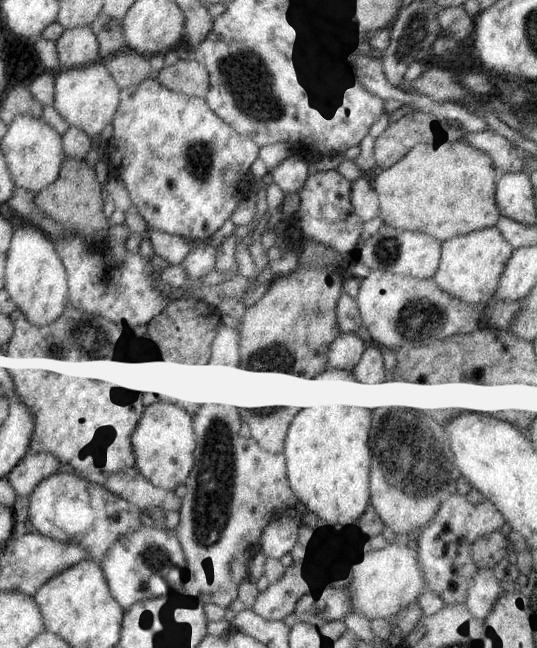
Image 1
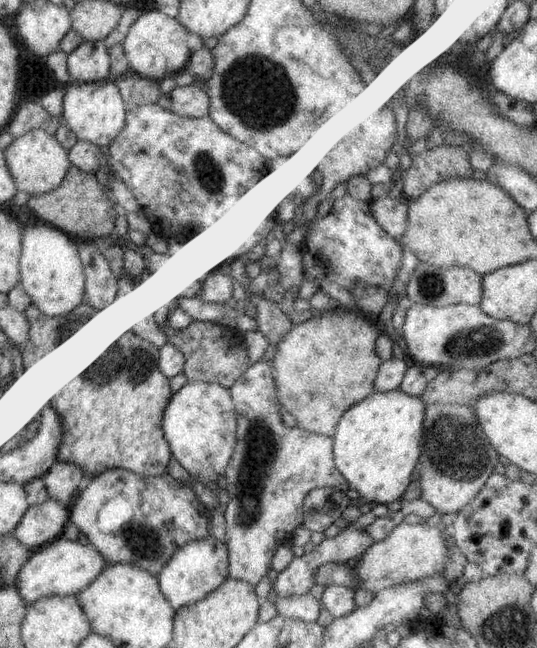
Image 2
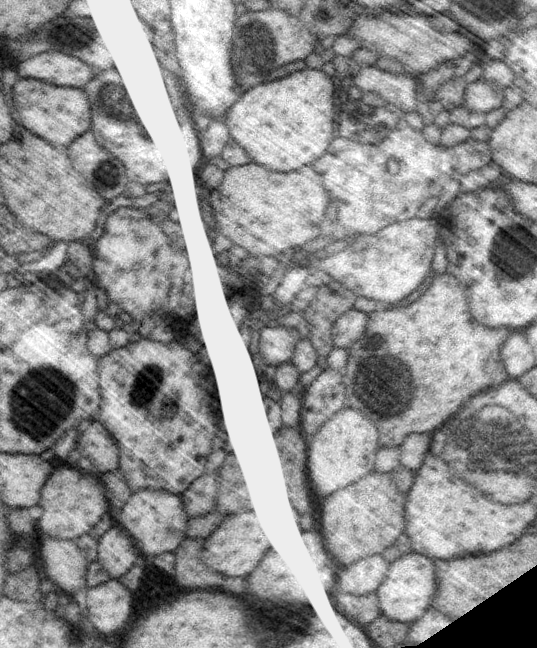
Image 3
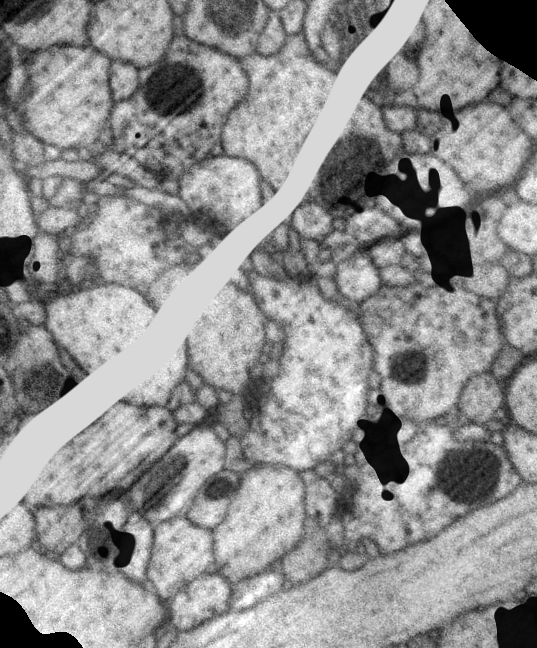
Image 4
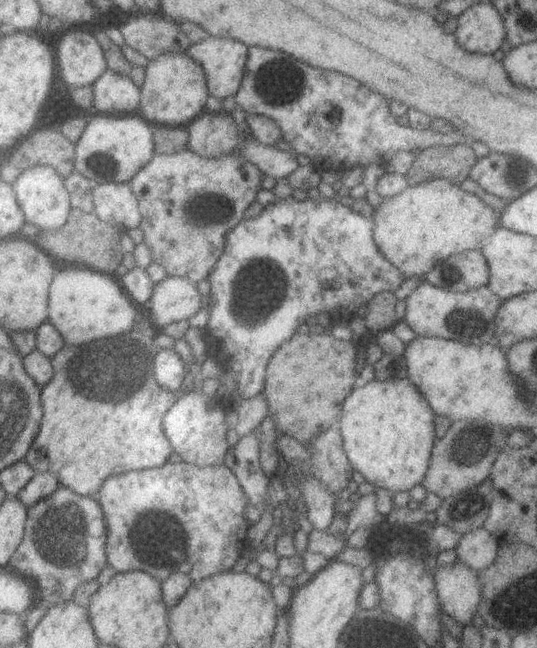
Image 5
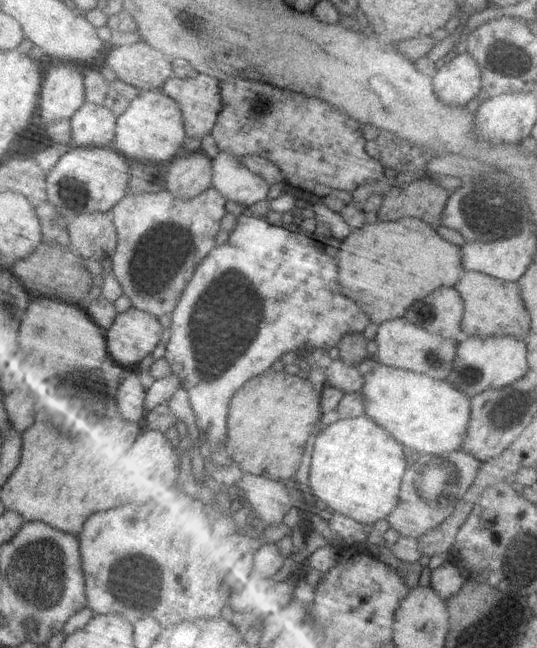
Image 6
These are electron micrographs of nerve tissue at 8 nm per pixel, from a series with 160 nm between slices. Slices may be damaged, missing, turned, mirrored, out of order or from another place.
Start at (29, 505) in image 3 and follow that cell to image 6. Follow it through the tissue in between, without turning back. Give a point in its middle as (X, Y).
(198, 100)

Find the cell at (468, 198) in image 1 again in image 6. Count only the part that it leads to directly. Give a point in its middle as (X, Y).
(385, 267)

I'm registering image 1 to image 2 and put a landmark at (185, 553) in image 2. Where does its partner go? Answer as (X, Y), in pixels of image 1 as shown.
(137, 559)

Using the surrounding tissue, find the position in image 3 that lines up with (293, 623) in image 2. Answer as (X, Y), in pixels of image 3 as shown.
(502, 72)

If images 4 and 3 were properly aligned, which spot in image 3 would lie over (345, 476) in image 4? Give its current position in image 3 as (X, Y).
(78, 287)

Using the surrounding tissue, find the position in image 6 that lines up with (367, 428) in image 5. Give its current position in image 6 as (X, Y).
(333, 462)

